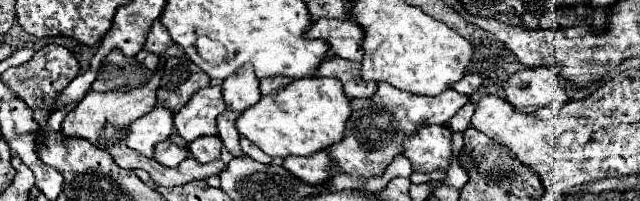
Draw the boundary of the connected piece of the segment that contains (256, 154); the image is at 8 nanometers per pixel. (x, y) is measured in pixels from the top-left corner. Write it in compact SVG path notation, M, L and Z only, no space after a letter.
M244 136L240 138L240 146L242 146L242 150L244 150L244 154L246 156L250 156L252 160L256 160L256 162L262 162L262 164L270 164L270 160L272 158L268 158L256 144L252 144L250 140L246 140Z

